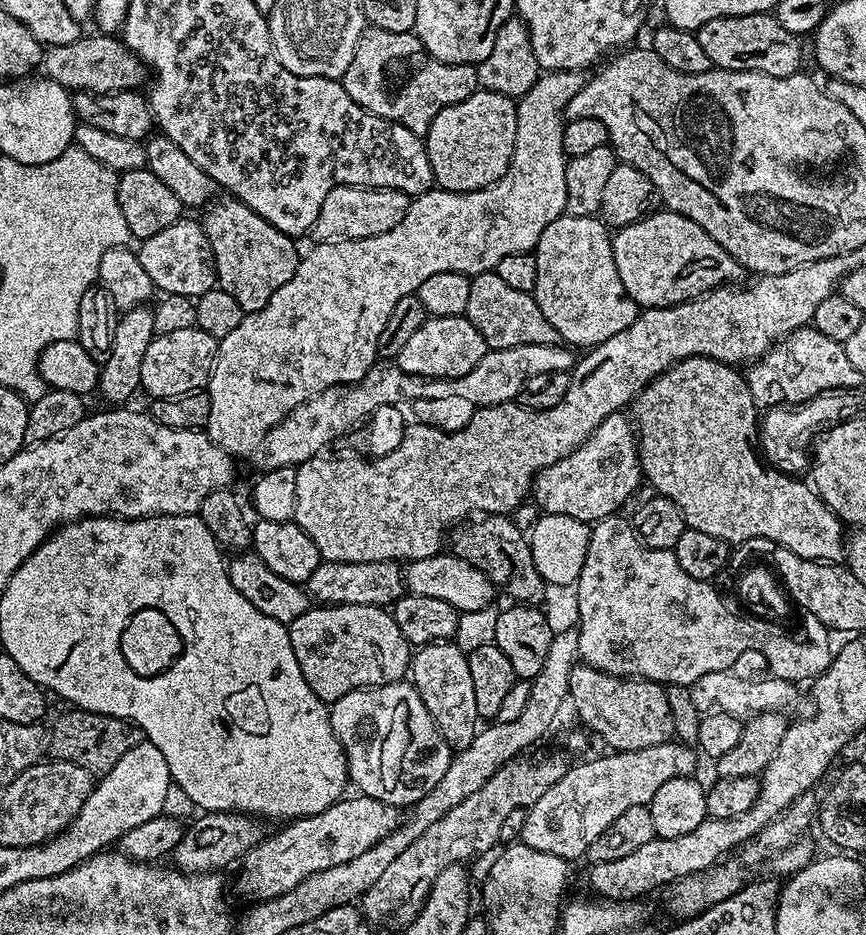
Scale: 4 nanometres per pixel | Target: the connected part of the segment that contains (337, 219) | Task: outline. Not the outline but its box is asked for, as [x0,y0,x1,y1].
[311,184,410,244]

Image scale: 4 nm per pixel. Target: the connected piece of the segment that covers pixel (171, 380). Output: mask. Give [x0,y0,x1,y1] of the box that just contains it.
[140,327,217,400]

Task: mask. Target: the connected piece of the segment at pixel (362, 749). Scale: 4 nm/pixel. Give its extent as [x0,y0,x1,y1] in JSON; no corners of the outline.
[328,683,454,806]

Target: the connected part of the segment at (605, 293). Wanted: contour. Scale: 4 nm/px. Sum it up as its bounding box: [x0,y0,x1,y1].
[534,214,638,349]

